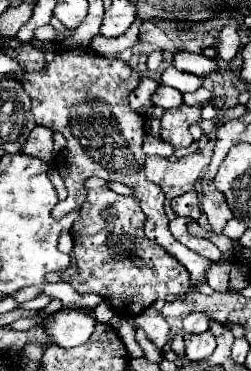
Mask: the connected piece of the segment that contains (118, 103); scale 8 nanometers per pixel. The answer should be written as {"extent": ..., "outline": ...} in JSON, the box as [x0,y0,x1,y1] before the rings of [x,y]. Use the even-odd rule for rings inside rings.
{"extent":[24,48,210,284],"outline":[[[82,48],[58,50],[54,60],[44,70],[24,74],[24,88],[32,98],[32,114],[34,114],[36,122],[52,128],[54,132],[60,132],[66,138],[66,150],[62,150],[58,156],[54,156],[54,166],[58,168],[60,176],[66,184],[70,200],[72,200],[72,196],[74,196],[74,200],[78,198],[78,194],[84,186],[84,180],[90,176],[98,176],[98,178],[104,178],[110,182],[122,182],[122,184],[130,186],[134,190],[134,198],[140,200],[140,206],[146,214],[146,222],[144,222],[146,236],[152,242],[160,244],[168,254],[176,256],[176,260],[180,260],[186,266],[186,270],[190,272],[192,284],[196,284],[198,280],[202,280],[206,276],[210,260],[204,260],[204,256],[198,256],[196,252],[192,252],[190,248],[186,248],[172,236],[172,232],[168,230],[168,218],[164,214],[164,192],[158,184],[150,182],[144,176],[146,154],[142,150],[142,142],[146,136],[146,118],[142,114],[138,114],[136,110],[132,110],[130,102],[128,102],[128,96],[136,90],[138,84],[140,84],[138,72],[134,68],[130,68],[126,62],[110,60],[110,58],[104,58],[90,50],[82,50]]]}

